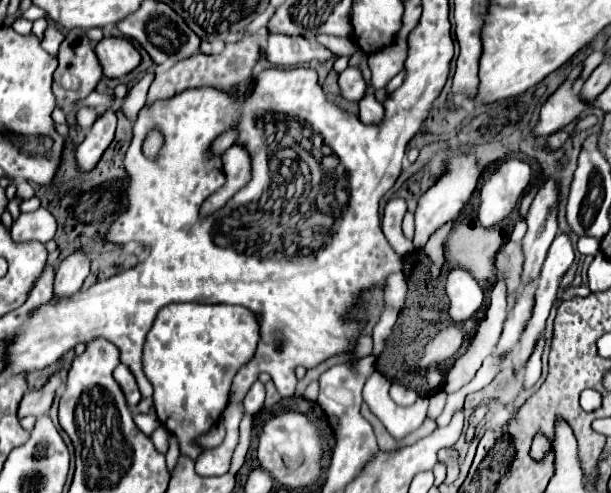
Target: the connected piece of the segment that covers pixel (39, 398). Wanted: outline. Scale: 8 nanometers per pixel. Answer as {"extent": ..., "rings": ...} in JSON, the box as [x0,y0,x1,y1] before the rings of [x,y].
{"extent":[17,374,61,418],"rings":[[[53,374],[47,382],[47,386],[43,386],[41,390],[29,390],[25,392],[21,404],[19,404],[19,410],[17,410],[17,418],[25,418],[25,416],[43,416],[43,412],[49,410],[51,402],[53,402],[53,396],[55,396],[55,390],[57,386],[61,384],[61,376],[59,374]]]}

